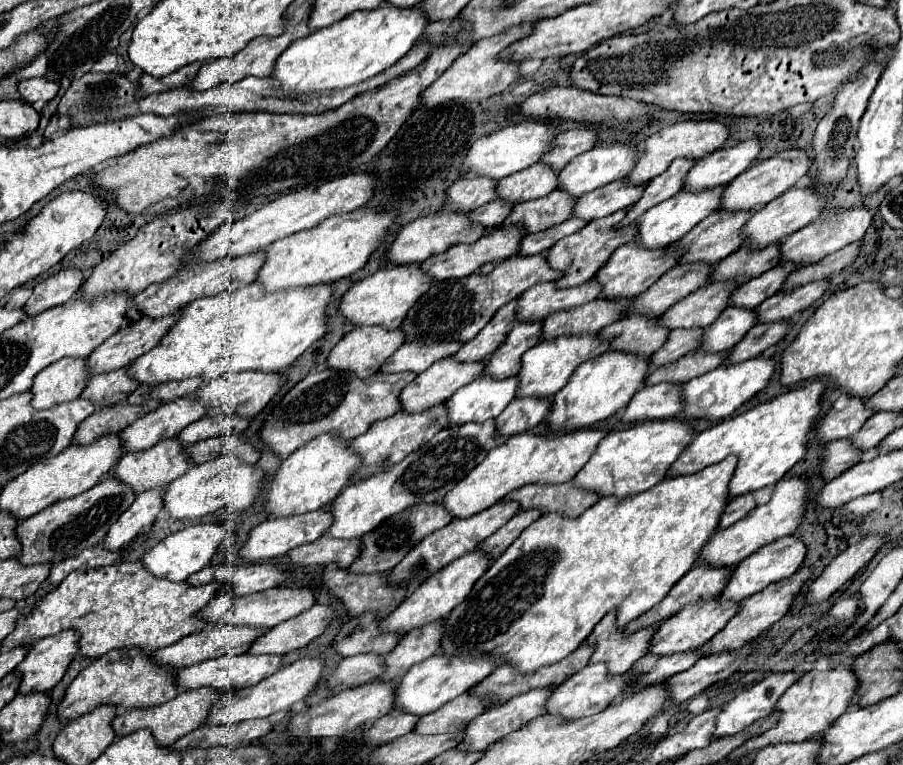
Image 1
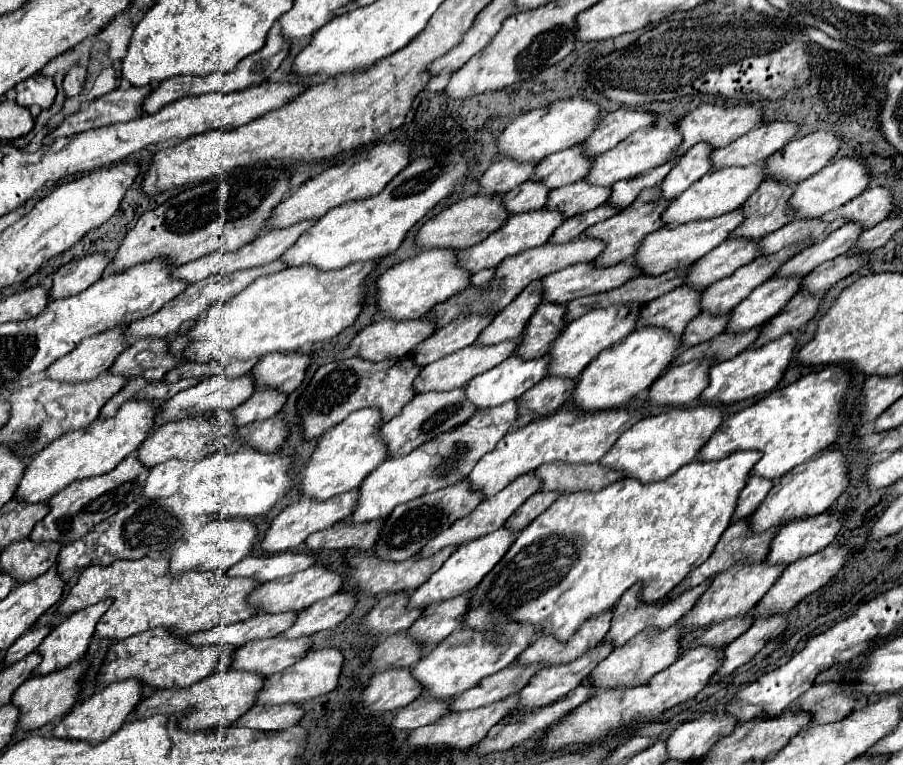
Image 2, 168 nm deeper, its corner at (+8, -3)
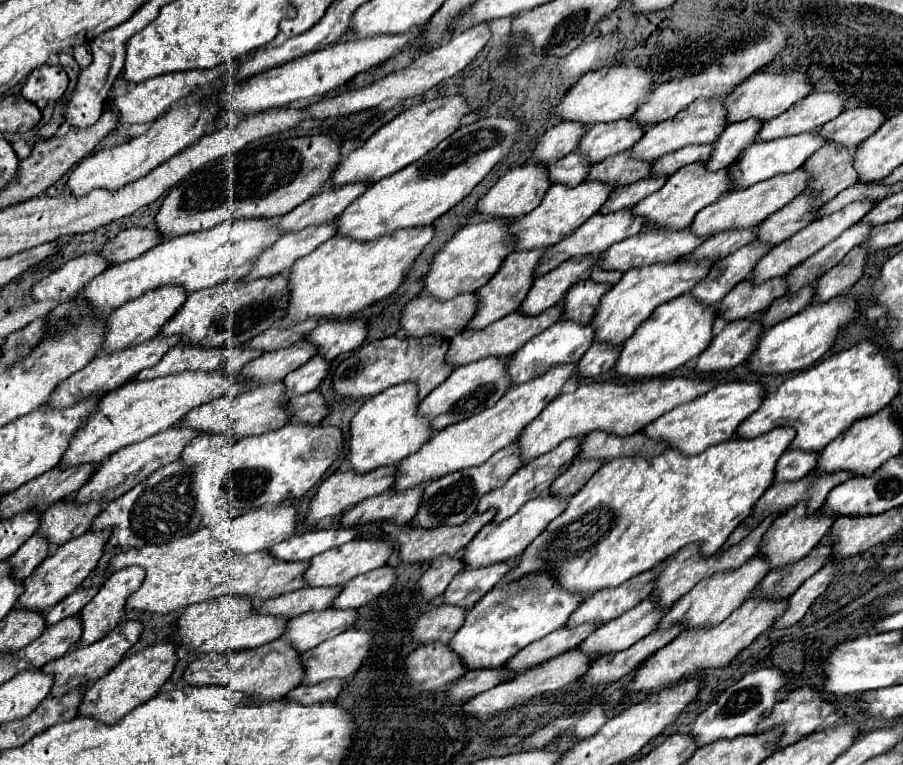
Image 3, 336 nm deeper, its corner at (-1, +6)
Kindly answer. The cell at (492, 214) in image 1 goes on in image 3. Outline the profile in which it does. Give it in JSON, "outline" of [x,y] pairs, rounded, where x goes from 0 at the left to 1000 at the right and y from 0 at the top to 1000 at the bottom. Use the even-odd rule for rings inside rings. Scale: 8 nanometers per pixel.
{"outline":[[[633,199],[607,217],[607,233],[611,241],[638,243],[649,233],[651,220],[653,220],[653,214],[647,209],[647,204]]]}

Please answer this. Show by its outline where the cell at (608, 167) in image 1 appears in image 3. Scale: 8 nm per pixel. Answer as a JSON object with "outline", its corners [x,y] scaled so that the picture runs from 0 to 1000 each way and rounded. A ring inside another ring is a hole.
{"outline":[[[797,125],[784,128],[784,131],[771,131],[771,136],[764,136],[753,146],[753,152],[746,152],[744,157],[735,157],[731,162],[724,162],[722,167],[715,167],[713,178],[700,191],[700,204],[707,209],[726,209],[735,201],[749,199],[753,193],[766,191],[766,188],[788,188],[797,173],[804,165],[804,144],[802,144],[802,131]]]}

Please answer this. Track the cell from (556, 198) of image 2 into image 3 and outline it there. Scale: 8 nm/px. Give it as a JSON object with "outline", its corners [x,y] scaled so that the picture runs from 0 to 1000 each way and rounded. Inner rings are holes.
{"outline":[[[687,199],[662,214],[656,214],[649,235],[664,235],[669,241],[676,241],[678,246],[684,246],[707,238],[718,227],[720,227],[720,212],[702,209],[698,207],[698,199]]]}

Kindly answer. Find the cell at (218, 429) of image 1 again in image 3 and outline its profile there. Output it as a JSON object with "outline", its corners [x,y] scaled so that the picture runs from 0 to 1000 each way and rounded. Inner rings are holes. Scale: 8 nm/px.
{"outline":[[[348,465],[337,478],[323,484],[315,494],[315,525],[319,525],[323,518],[332,518],[350,510],[354,497],[361,492],[361,486],[363,486],[363,473],[354,465]]]}

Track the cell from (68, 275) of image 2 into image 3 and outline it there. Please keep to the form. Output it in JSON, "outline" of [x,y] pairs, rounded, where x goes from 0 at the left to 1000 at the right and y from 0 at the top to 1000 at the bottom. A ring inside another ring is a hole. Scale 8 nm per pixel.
{"outline":[[[144,298],[144,301],[135,301],[126,314],[115,319],[115,324],[109,332],[115,335],[115,340],[120,340],[122,345],[131,345],[131,342],[140,342],[157,335],[175,316],[177,316],[177,308],[173,301]]]}

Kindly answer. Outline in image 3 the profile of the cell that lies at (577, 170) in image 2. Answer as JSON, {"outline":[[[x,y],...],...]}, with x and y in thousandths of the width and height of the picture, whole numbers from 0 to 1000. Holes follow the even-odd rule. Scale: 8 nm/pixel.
{"outline":[[[698,154],[682,157],[676,162],[658,162],[642,180],[638,199],[649,204],[653,214],[660,214],[673,204],[682,204],[687,199],[698,196],[711,175],[713,167],[709,162],[702,162]]]}

